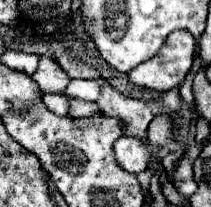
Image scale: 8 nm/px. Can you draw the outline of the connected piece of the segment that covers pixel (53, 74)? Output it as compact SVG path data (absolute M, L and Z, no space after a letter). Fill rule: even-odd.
M50 57L40 59L40 67L32 75L32 79L44 93L56 93L56 95L66 95L64 91L70 83L70 77L64 73L64 69Z

